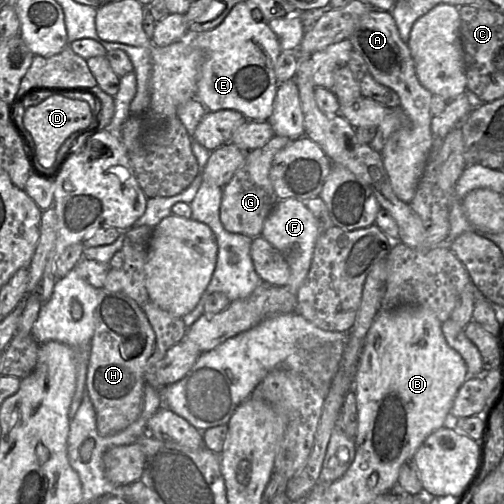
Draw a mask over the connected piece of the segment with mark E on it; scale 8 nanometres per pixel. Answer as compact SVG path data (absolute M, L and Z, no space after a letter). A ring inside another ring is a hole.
M247 1L236 4L223 22L212 30L200 32L191 38L204 54L196 84L196 98L208 111L231 109L240 112L247 120L268 121L270 118L278 89L275 65L282 50L276 34L268 22L262 18L258 9L251 9Z

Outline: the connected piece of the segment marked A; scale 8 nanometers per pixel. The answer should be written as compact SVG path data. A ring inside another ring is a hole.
M370 9L360 18L349 39L353 49L365 60L374 79L398 94L400 108L409 120L407 125L390 135L381 152L395 195L409 204L415 196L433 144L430 113L433 95L419 82L408 44L401 39L390 12Z

